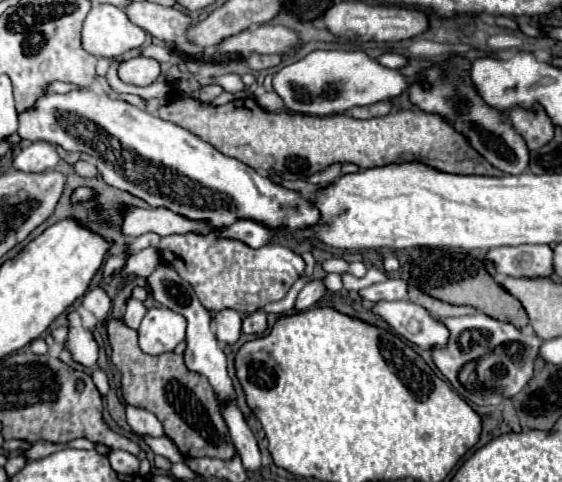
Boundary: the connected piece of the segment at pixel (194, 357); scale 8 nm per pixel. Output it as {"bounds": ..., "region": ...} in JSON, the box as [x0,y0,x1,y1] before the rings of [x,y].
{"bounds":[146,262,234,398],"region":[[[158,262],[156,268],[154,268],[154,272],[150,276],[146,276],[146,288],[148,288],[148,292],[152,294],[152,298],[158,304],[162,304],[162,306],[166,306],[166,308],[182,314],[188,320],[186,350],[184,350],[186,368],[192,370],[192,372],[198,372],[198,374],[206,376],[210,380],[210,384],[212,384],[212,388],[214,388],[214,392],[216,392],[218,398],[234,398],[232,380],[230,380],[230,376],[226,372],[226,356],[224,356],[222,346],[218,344],[214,332],[210,330],[210,312],[200,304],[194,288],[188,282],[184,282],[180,278],[180,274],[174,268],[168,268],[168,264],[164,264],[164,262]]]}

